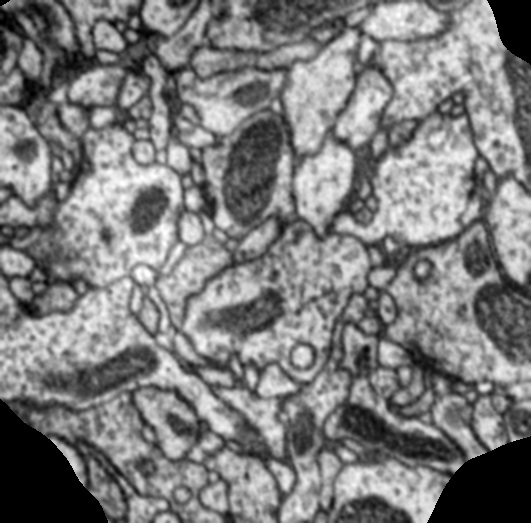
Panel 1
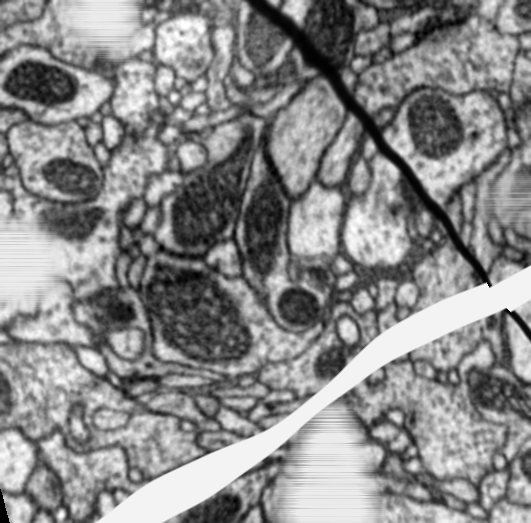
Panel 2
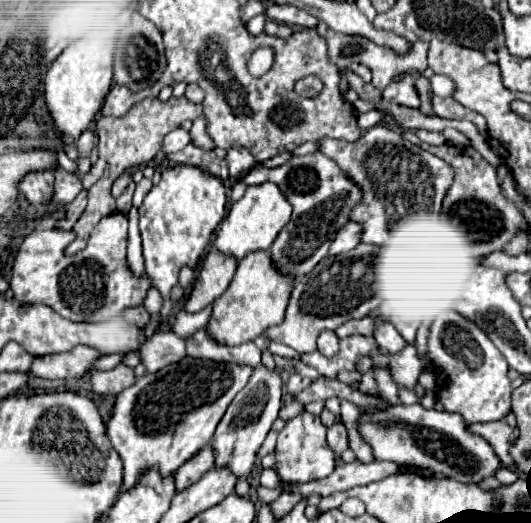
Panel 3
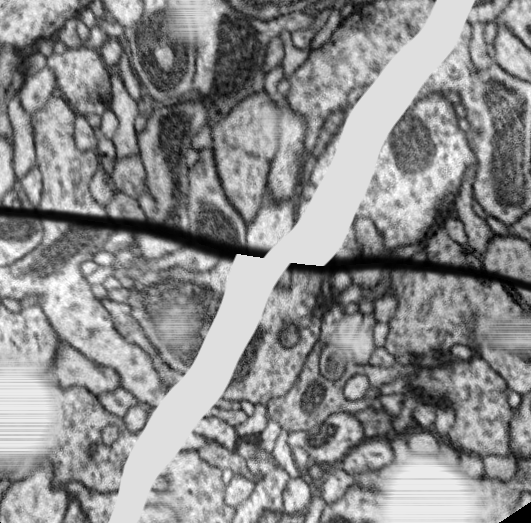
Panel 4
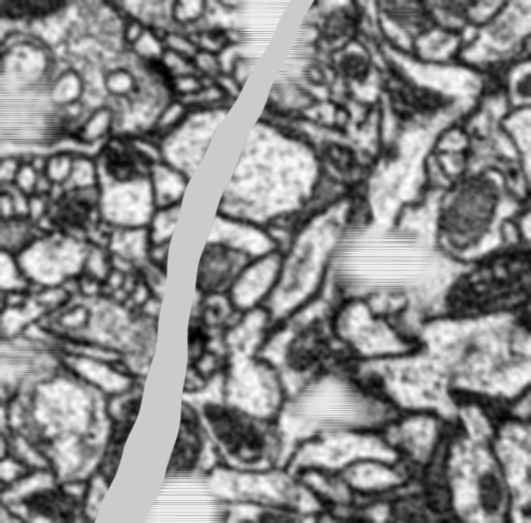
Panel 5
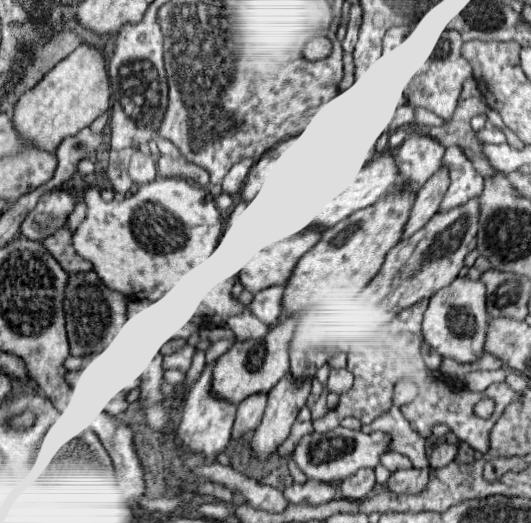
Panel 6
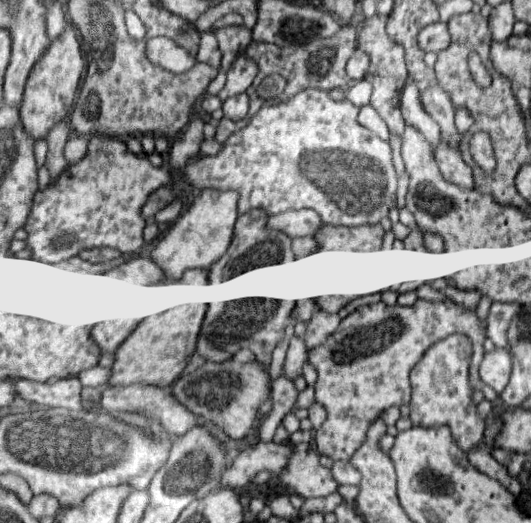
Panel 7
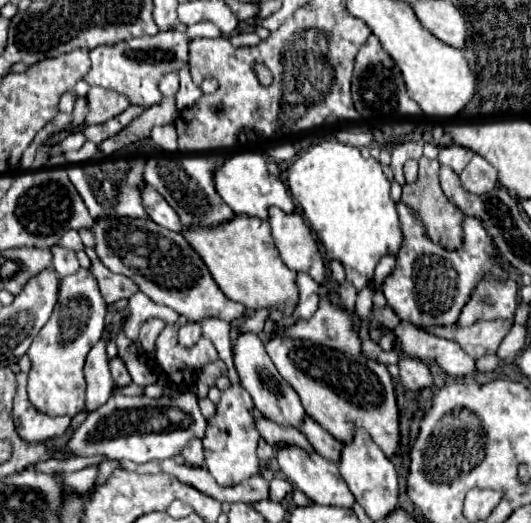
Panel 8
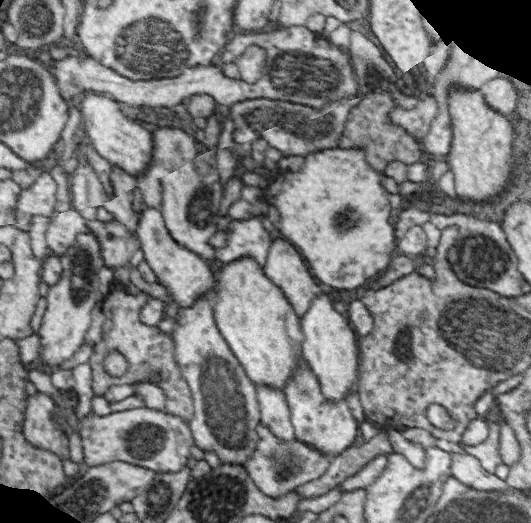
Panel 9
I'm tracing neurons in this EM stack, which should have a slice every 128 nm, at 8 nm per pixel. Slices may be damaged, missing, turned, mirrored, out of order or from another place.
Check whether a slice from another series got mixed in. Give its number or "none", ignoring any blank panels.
5

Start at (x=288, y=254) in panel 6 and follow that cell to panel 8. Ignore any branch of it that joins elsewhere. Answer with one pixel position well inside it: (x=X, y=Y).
(x=295, y=247)

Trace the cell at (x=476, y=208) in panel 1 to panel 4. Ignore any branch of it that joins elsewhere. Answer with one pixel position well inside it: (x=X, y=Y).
(x=456, y=231)

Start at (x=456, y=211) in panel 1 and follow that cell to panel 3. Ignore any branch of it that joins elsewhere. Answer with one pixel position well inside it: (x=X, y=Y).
(x=90, y=286)

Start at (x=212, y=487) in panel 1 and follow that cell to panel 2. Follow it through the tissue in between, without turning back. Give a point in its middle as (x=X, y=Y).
(x=218, y=440)

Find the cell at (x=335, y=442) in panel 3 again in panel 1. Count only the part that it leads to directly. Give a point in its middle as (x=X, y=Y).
(x=142, y=151)

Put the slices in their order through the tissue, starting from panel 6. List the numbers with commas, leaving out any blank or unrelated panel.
6, 9, 8, 3, 2, 4, 7, 1

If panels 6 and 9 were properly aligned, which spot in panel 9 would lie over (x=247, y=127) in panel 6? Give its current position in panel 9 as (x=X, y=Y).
(x=393, y=343)

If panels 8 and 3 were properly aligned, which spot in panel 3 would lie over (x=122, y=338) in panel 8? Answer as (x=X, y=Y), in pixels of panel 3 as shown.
(x=403, y=353)

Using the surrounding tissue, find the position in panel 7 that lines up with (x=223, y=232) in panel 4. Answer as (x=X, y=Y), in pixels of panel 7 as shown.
(x=249, y=263)

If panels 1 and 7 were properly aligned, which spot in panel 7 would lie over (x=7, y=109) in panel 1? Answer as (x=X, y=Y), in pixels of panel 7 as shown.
(x=411, y=512)

